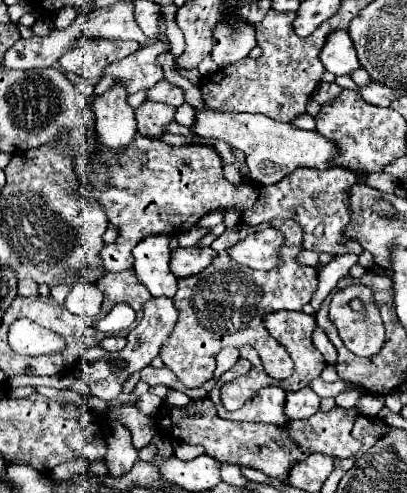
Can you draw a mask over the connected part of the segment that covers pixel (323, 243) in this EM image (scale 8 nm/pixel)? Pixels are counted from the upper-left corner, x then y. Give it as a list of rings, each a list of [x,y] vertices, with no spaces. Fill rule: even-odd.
[[[344,167],[318,171],[318,169],[296,169],[276,185],[264,185],[260,189],[260,201],[244,211],[244,221],[248,225],[258,225],[270,219],[294,219],[304,229],[304,249],[328,251],[332,255],[344,253],[362,253],[362,245],[356,239],[344,239],[344,231],[352,221],[350,211],[350,187],[358,181],[356,173]],[[318,223],[324,223],[324,235],[316,237],[314,229]]]

